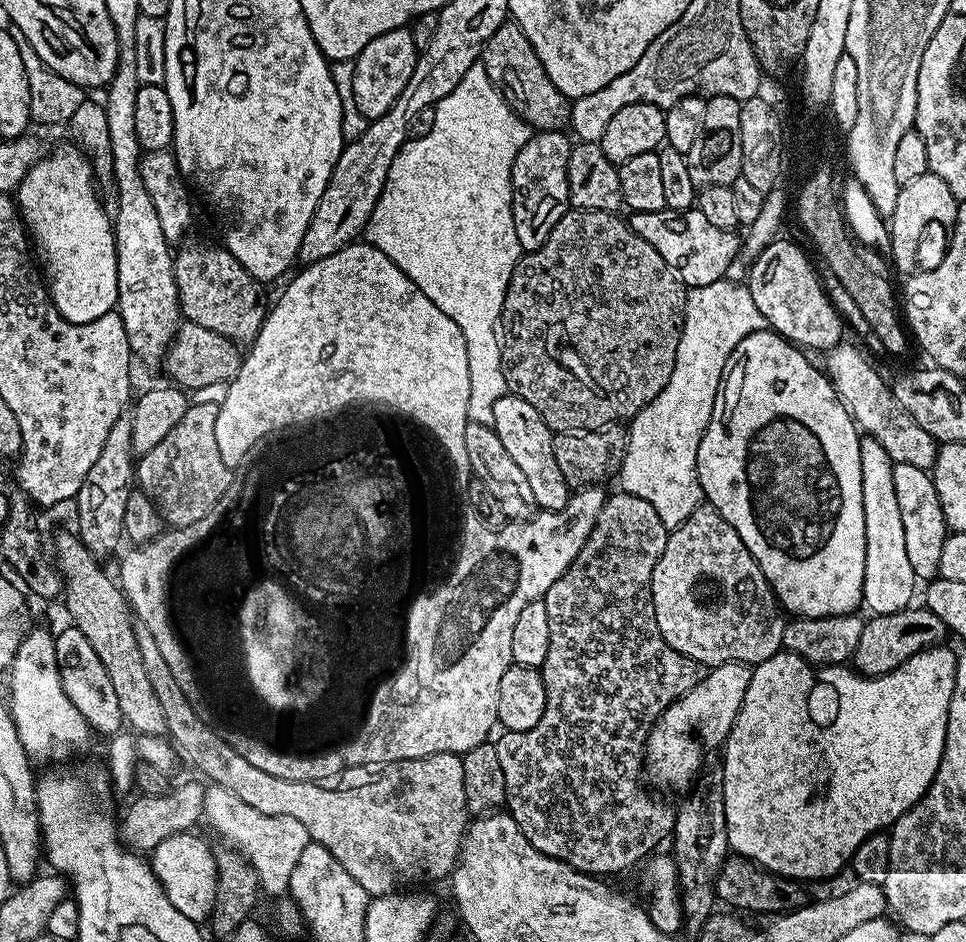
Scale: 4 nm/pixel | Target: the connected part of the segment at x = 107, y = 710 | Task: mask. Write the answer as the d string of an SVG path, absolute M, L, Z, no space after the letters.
M67 626L61 632L55 633L56 638L56 661L60 671L60 681L74 706L88 720L89 726L97 733L108 732L115 734L125 727L122 706L118 706L118 698L114 694L114 685L106 675L106 666L94 654L90 642L86 642L86 634L75 626Z

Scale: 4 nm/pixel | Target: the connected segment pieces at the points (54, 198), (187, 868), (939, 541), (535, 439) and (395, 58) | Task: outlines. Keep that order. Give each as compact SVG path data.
M79 147L56 148L52 153L41 155L41 158L31 170L24 175L24 181L14 193L14 199L19 207L20 215L24 222L24 227L30 233L30 240L34 247L34 252L42 267L43 275L47 280L46 287L49 296L55 304L55 308L67 321L72 324L89 324L96 318L113 311L117 302L117 254L114 221L106 216L106 211L99 204L98 198L95 197L95 186L93 184L92 164L87 155Z
M191 831L179 832L166 838L150 854L152 872L164 887L166 898L174 902L174 906L186 918L204 922L212 915L215 908L215 888L218 886L216 877L215 854L213 845L208 845L200 836L192 836Z
M893 464L894 470L894 495L898 498L898 511L902 514L902 527L906 533L906 554L910 557L910 566L914 570L917 581L931 582L937 579L942 560L942 546L944 540L950 535L946 518L942 514L942 502L938 502L938 492L934 486L931 475L918 466Z
M506 394L498 398L494 406L494 422L491 426L498 434L498 438L502 438L502 446L506 446L510 458L514 458L514 463L521 468L522 474L526 474L537 509L557 512L565 508L568 505L570 489L566 478L562 478L562 470L558 470L558 462L554 458L552 445L554 433L546 426L538 410L534 410L530 402Z
M407 27L395 28L382 34L360 51L354 63L354 102L358 102L358 110L374 121L394 106L398 94L406 90L406 82L410 82L410 74L416 65L418 49L411 31Z

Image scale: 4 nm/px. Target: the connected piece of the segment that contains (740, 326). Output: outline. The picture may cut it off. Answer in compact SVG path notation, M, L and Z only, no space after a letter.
M725 278L710 282L710 286L688 288L684 332L678 342L674 374L670 374L670 382L666 382L662 394L658 394L654 402L636 413L627 425L626 458L618 473L619 487L650 502L650 506L654 506L654 511L658 513L658 518L662 518L669 530L682 526L682 522L686 522L686 518L690 518L690 514L694 514L694 510L705 499L698 478L698 446L716 409L730 354L734 346L742 342L742 338L752 332L765 331L765 328L762 313L758 311L758 306L754 306L754 298L750 298L750 290L743 283L735 284L732 278Z

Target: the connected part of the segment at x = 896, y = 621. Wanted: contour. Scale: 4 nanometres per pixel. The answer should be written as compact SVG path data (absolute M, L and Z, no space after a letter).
M909 606L894 614L873 615L865 619L862 638L858 638L858 646L852 651L851 667L862 676L881 676L902 666L902 662L925 648L943 645L944 636L949 635L949 630L942 618L938 618L938 614L926 606L916 607Z

